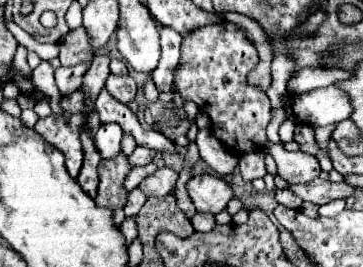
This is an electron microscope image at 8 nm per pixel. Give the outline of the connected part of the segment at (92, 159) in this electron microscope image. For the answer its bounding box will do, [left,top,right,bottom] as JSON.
[77,124,101,198]

